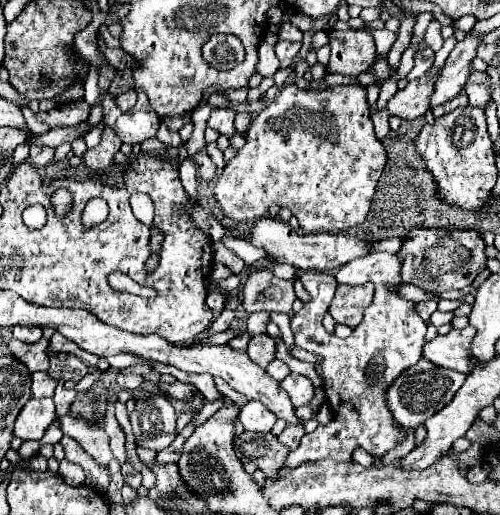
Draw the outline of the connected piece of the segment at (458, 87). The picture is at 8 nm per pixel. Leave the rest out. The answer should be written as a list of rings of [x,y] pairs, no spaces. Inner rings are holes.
[[[470,31],[464,41],[456,43],[456,47],[452,49],[450,57],[444,63],[442,75],[438,77],[438,85],[434,89],[430,109],[434,109],[436,105],[440,105],[440,103],[444,103],[452,97],[456,97],[464,89],[464,85],[466,85],[466,81],[472,73],[472,61],[476,59],[476,49],[482,43],[482,37],[484,35]]]

